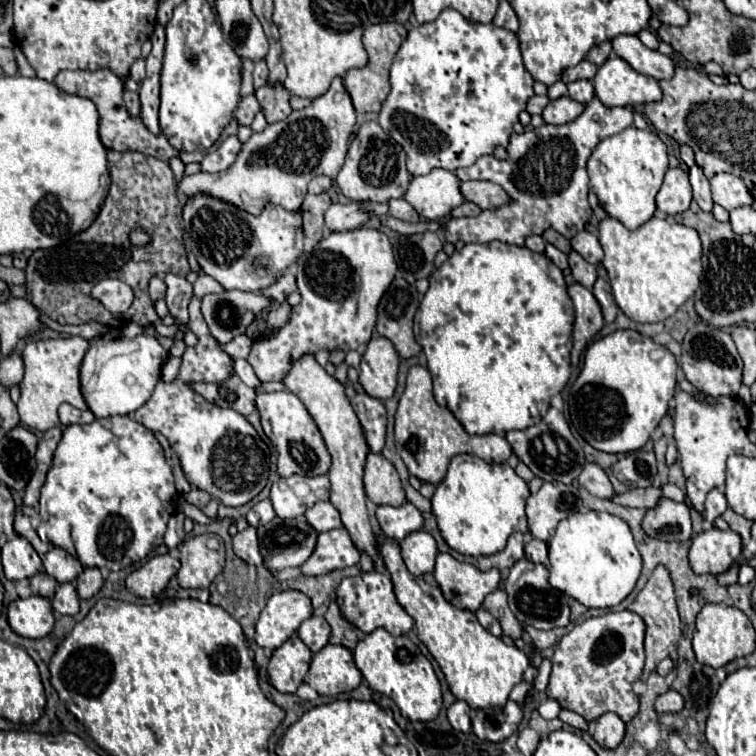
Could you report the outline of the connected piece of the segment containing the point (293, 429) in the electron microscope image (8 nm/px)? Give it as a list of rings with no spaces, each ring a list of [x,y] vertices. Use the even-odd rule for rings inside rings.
[[[291,391],[257,393],[257,409],[261,413],[263,431],[277,449],[277,471],[281,477],[291,477],[295,473],[315,477],[329,471],[331,455],[325,447],[321,431],[297,395]]]

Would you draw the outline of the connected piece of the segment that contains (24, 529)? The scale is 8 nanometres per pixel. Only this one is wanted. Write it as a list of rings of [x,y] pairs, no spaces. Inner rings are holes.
[[[21,507],[21,509],[15,513],[15,531],[17,531],[21,537],[25,537],[25,539],[33,545],[33,549],[43,557],[43,555],[49,551],[49,545],[43,543],[43,541],[37,537],[37,531],[35,531],[35,527],[33,527],[33,519],[37,517],[35,513],[37,513],[37,511],[35,511],[33,507]]]

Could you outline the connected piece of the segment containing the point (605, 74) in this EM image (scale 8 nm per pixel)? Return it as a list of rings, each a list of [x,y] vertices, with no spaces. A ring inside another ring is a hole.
[[[611,55],[593,77],[595,95],[605,107],[627,107],[661,101],[661,87],[653,77],[637,73],[621,57]]]

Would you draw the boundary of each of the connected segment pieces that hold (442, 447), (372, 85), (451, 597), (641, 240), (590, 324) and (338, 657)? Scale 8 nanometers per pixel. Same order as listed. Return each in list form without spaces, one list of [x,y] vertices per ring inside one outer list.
[[[421,365],[411,367],[407,373],[407,387],[399,399],[399,409],[395,413],[395,445],[409,473],[433,485],[437,485],[445,477],[449,461],[459,453],[477,455],[487,463],[505,463],[513,453],[503,435],[467,435],[455,415],[447,407],[437,405],[431,389],[431,375]]]
[[[379,23],[379,25],[371,25],[371,27],[365,29],[365,33],[363,33],[363,45],[365,45],[365,51],[369,55],[369,63],[365,67],[361,67],[361,69],[347,71],[345,77],[343,77],[343,85],[345,85],[347,93],[351,95],[353,107],[355,107],[355,111],[359,115],[379,113],[383,101],[387,99],[387,95],[391,91],[389,69],[391,69],[393,57],[399,51],[399,45],[405,39],[405,35],[407,35],[407,31],[403,33],[403,27],[399,23]]]
[[[439,553],[435,563],[435,581],[443,591],[443,597],[459,607],[477,611],[491,591],[497,589],[501,579],[499,571],[479,571],[469,563],[461,563],[449,553]]]
[[[605,217],[599,223],[599,243],[605,251],[603,267],[607,269],[615,303],[623,309],[623,313],[641,323],[659,323],[671,317],[699,287],[701,277],[701,241],[695,229],[679,225],[669,219],[649,219],[635,231],[625,229],[617,219]]]
[[[579,283],[569,285],[569,297],[573,299],[573,305],[575,305],[571,363],[577,365],[581,355],[583,355],[583,351],[593,341],[593,337],[601,331],[605,321],[603,321],[603,315],[601,315],[597,299],[593,297],[593,293],[587,287],[583,287]]]
[[[327,643],[311,659],[309,685],[319,695],[339,695],[359,687],[363,675],[353,663],[353,655],[343,645]]]

